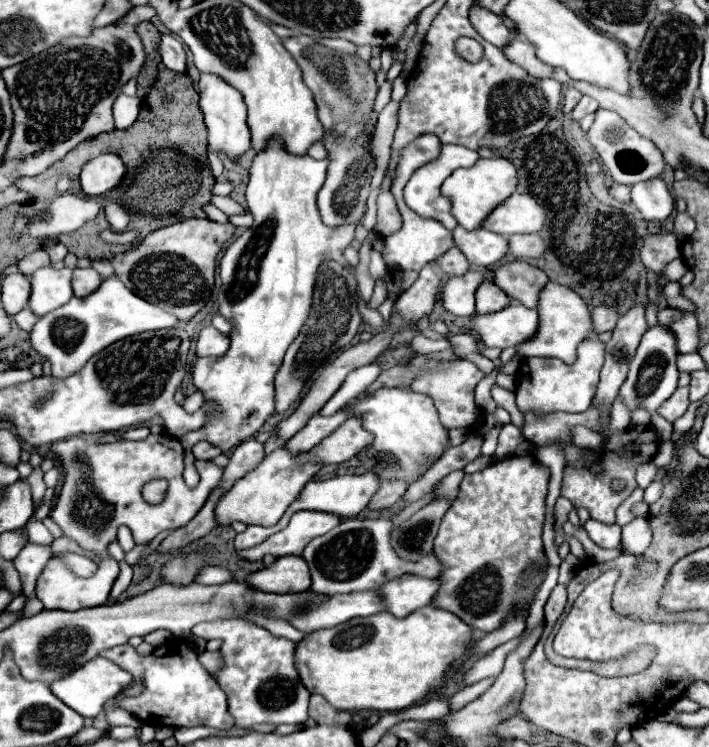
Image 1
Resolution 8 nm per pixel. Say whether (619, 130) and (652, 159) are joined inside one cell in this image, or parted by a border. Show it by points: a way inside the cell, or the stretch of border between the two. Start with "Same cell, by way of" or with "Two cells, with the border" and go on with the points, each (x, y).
Same cell, by way of (645, 154)

